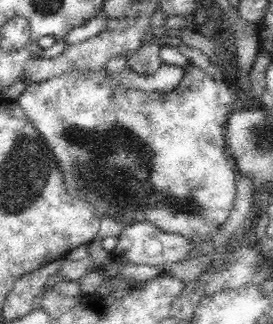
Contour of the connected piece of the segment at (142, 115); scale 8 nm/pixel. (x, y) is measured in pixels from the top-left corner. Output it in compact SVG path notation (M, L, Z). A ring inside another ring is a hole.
M189 63L184 66L184 74L180 84L172 92L164 94L142 92L134 88L114 87L114 83L110 83L110 79L108 79L108 71L105 67L98 68L98 70L88 70L88 72L70 70L70 72L64 72L60 76L52 76L52 78L48 78L44 82L28 82L16 102L24 111L28 121L34 125L40 136L46 140L52 154L56 156L56 162L58 162L60 172L64 177L64 188L74 199L88 203L100 218L103 216L118 218L128 225L147 222L156 225L158 229L164 232L207 242L210 239L210 232L222 228L222 224L226 222L226 218L228 218L228 214L232 210L236 192L235 174L238 169L236 169L234 157L229 153L225 135L228 118L230 114L234 113L234 110L243 108L244 100L246 101L248 98L251 101L254 100L254 97L256 98L257 96L254 96L250 90L241 90L240 84L235 87L226 84L226 82L216 82L198 66ZM236 90L240 90L237 95L240 95L242 101L234 99Z

